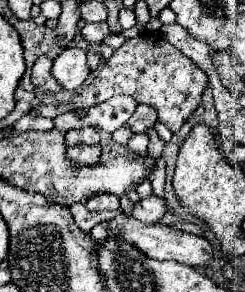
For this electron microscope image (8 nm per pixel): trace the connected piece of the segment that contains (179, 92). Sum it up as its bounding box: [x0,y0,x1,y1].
[32,32,208,132]

